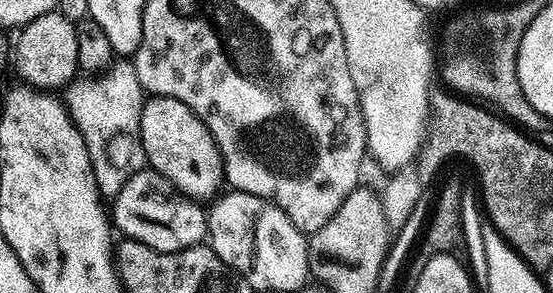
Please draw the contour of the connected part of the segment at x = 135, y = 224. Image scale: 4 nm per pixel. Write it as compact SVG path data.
M150 169L134 171L121 185L121 189L113 197L112 205L109 207L109 215L114 226L123 230L122 234L129 239L136 239L145 245L149 245L158 251L180 251L186 247L193 247L202 244L207 239L207 217L202 207L196 200L178 191L161 173Z

